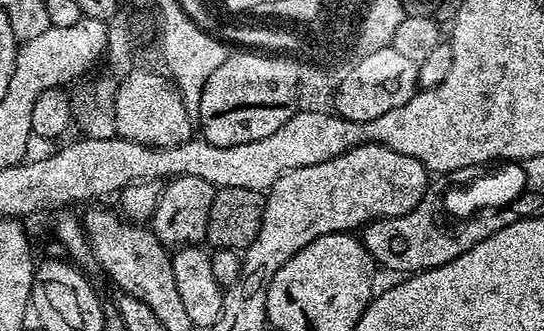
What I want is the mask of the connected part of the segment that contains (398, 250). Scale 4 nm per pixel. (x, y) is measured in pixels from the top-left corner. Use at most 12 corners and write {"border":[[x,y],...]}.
{"border":[[443,201],[361,229],[375,265],[426,272],[463,256],[468,219],[449,232]]}

